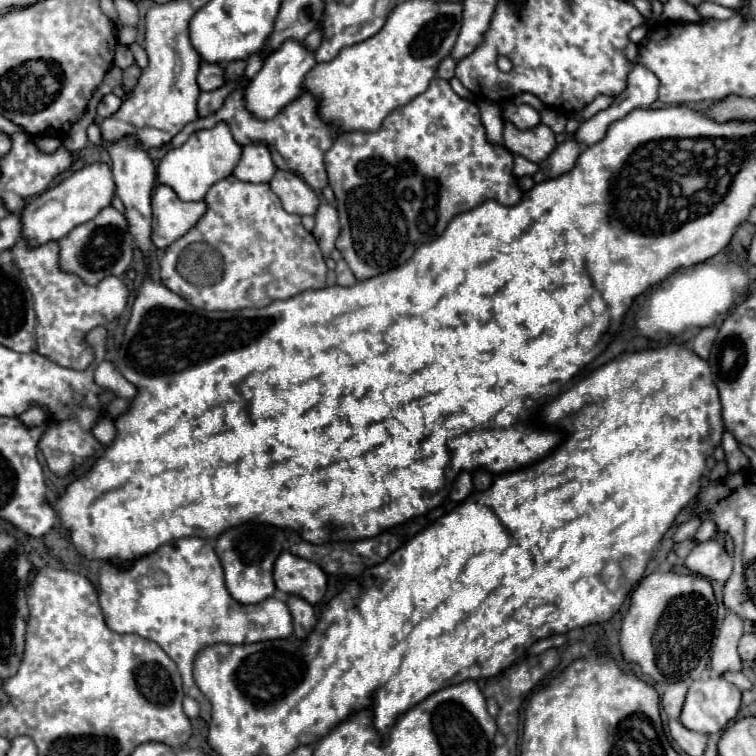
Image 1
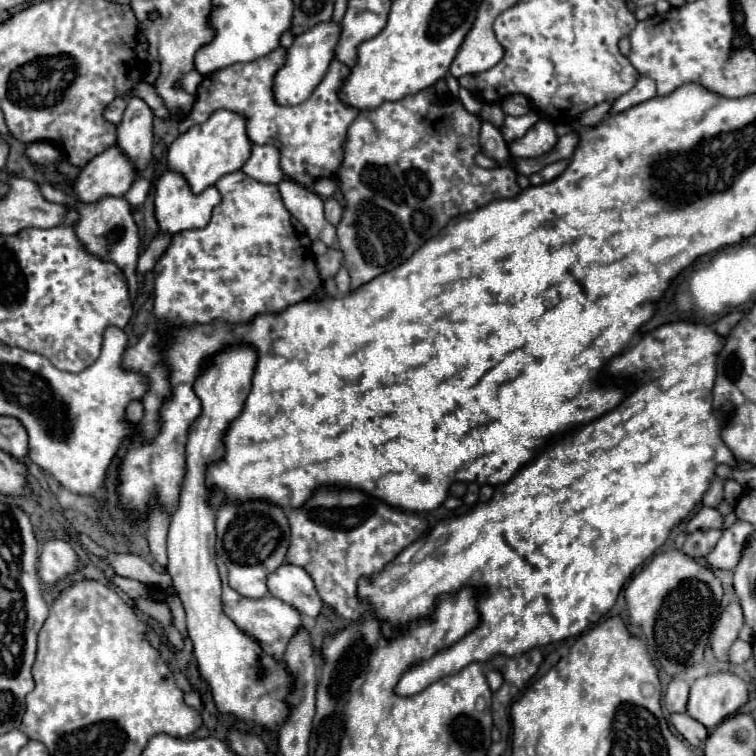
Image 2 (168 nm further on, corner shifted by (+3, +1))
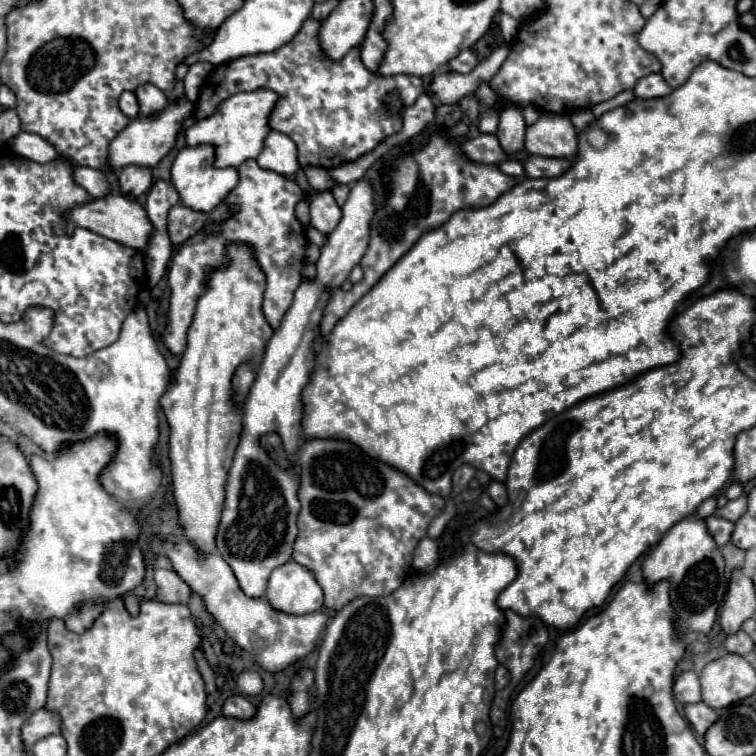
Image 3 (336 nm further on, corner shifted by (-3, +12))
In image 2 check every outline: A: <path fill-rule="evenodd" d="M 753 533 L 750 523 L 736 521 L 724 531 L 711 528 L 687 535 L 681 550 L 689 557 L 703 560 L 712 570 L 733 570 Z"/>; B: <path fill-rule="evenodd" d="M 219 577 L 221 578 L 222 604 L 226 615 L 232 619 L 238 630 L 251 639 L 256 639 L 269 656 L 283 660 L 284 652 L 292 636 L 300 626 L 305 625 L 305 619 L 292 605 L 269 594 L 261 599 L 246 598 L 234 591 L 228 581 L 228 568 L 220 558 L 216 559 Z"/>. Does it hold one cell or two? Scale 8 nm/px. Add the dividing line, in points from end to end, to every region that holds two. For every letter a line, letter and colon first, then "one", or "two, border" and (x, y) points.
A: two, border (723, 531), (704, 555), (703, 559)
B: one

